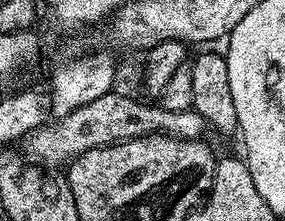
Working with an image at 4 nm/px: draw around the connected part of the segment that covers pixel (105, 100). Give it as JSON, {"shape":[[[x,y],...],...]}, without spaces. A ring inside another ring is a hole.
{"shape":[[[111,91],[101,94],[98,99],[91,100],[86,106],[78,107],[72,110],[65,117],[53,120],[51,123],[40,125],[34,131],[27,133],[25,137],[20,138],[18,148],[21,149],[23,160],[29,166],[41,167],[48,171],[59,170],[61,167],[67,166],[69,163],[81,157],[86,151],[94,151],[98,147],[106,147],[107,145],[117,145],[123,141],[133,141],[134,139],[142,139],[143,137],[173,137],[174,139],[182,139],[183,141],[199,141],[205,135],[206,122],[204,117],[197,109],[190,108],[186,111],[166,111],[159,103],[147,105],[144,101],[135,101],[135,96],[123,96],[121,93]]]}

